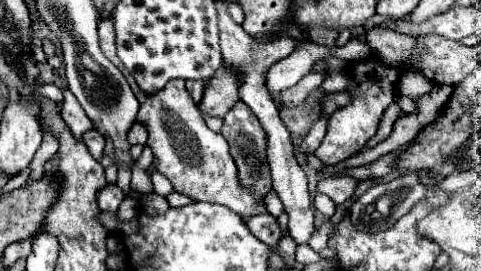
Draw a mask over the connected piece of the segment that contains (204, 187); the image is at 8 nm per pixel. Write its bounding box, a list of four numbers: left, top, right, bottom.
[99,20,267,218]

